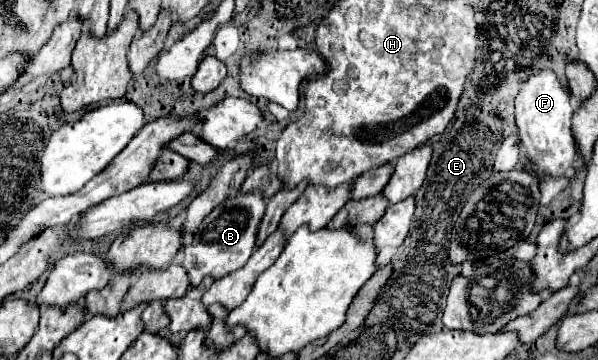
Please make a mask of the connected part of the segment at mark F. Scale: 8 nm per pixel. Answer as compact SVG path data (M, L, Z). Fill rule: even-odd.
M536 70L530 78L522 82L522 88L516 96L516 126L520 132L520 140L526 146L530 162L550 174L552 178L570 180L576 172L576 142L570 130L572 118L570 92L558 80L552 70Z

